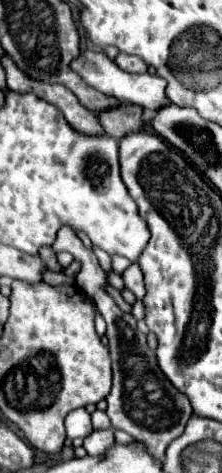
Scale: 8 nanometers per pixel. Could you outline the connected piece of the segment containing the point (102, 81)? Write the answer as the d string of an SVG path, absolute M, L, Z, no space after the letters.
M83 50L73 62L71 62L71 70L77 72L91 88L117 98L119 102L131 102L137 104L141 108L161 108L163 104L167 104L165 98L165 82L163 78L155 76L155 74L127 74L123 72L117 64L113 64L113 60L109 60L103 52L97 50Z

